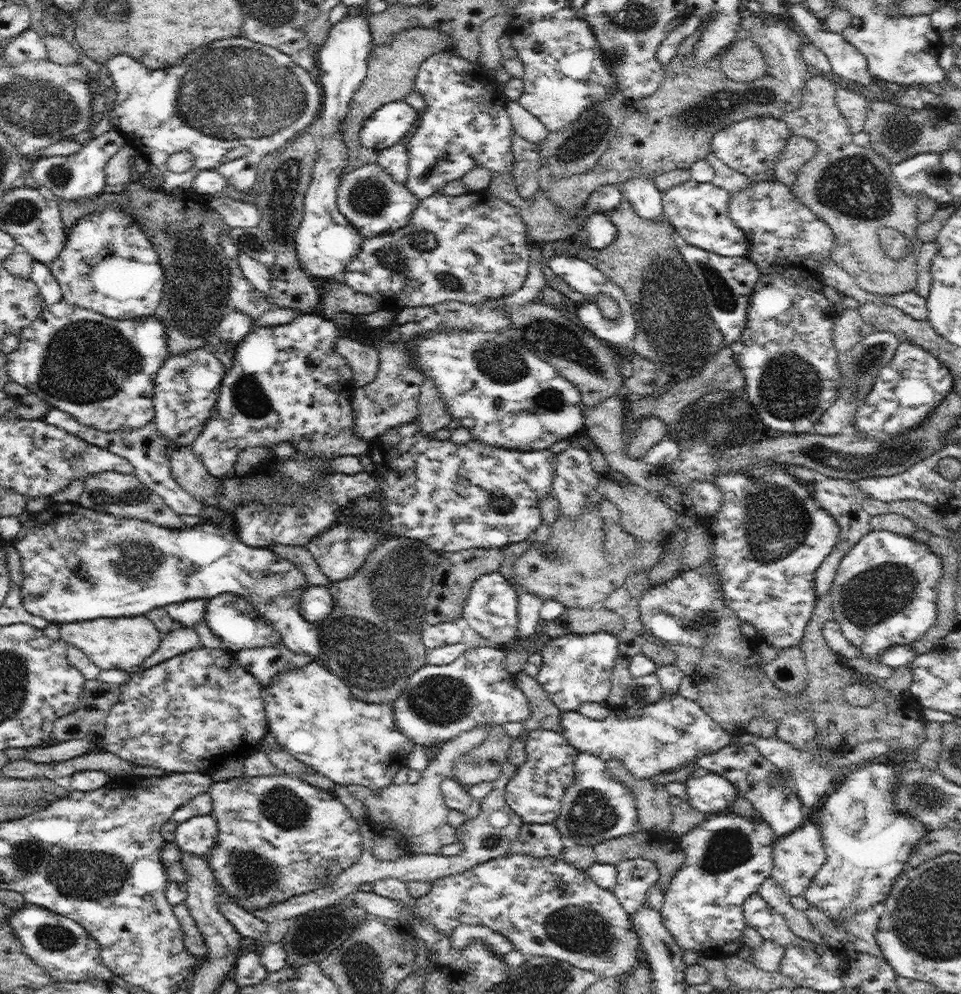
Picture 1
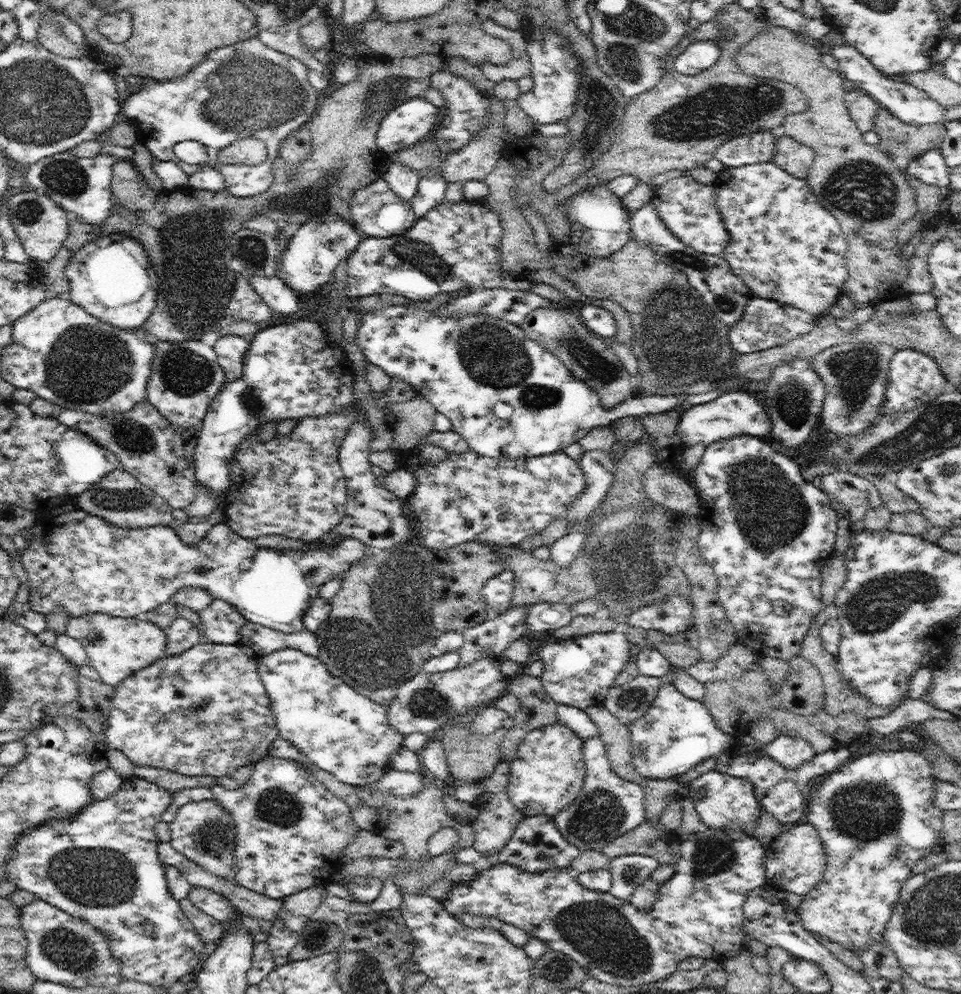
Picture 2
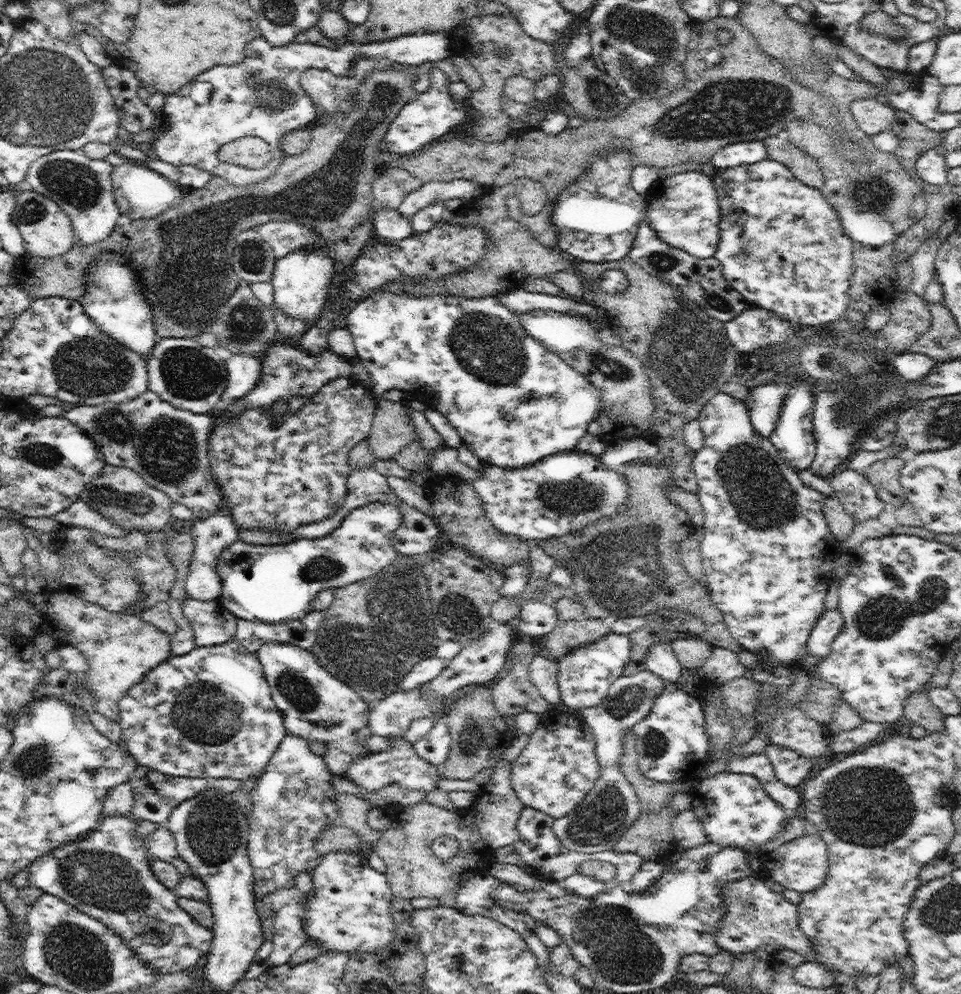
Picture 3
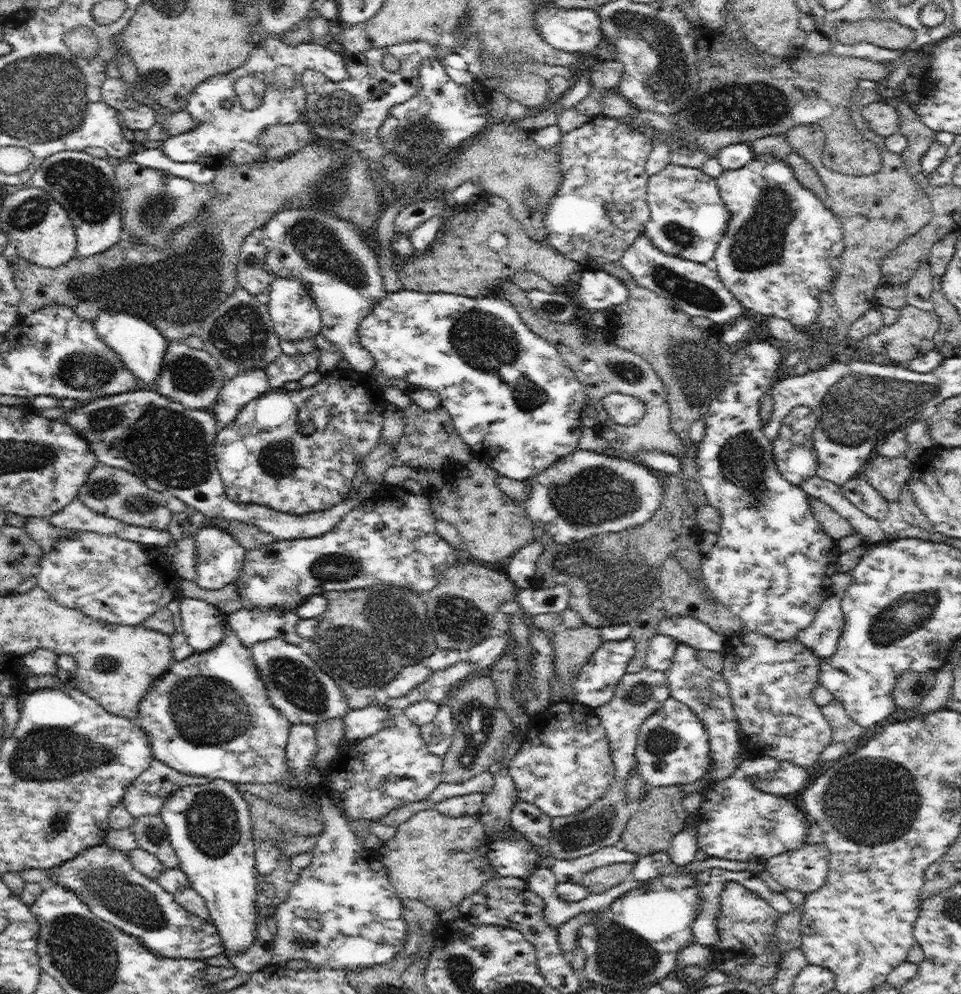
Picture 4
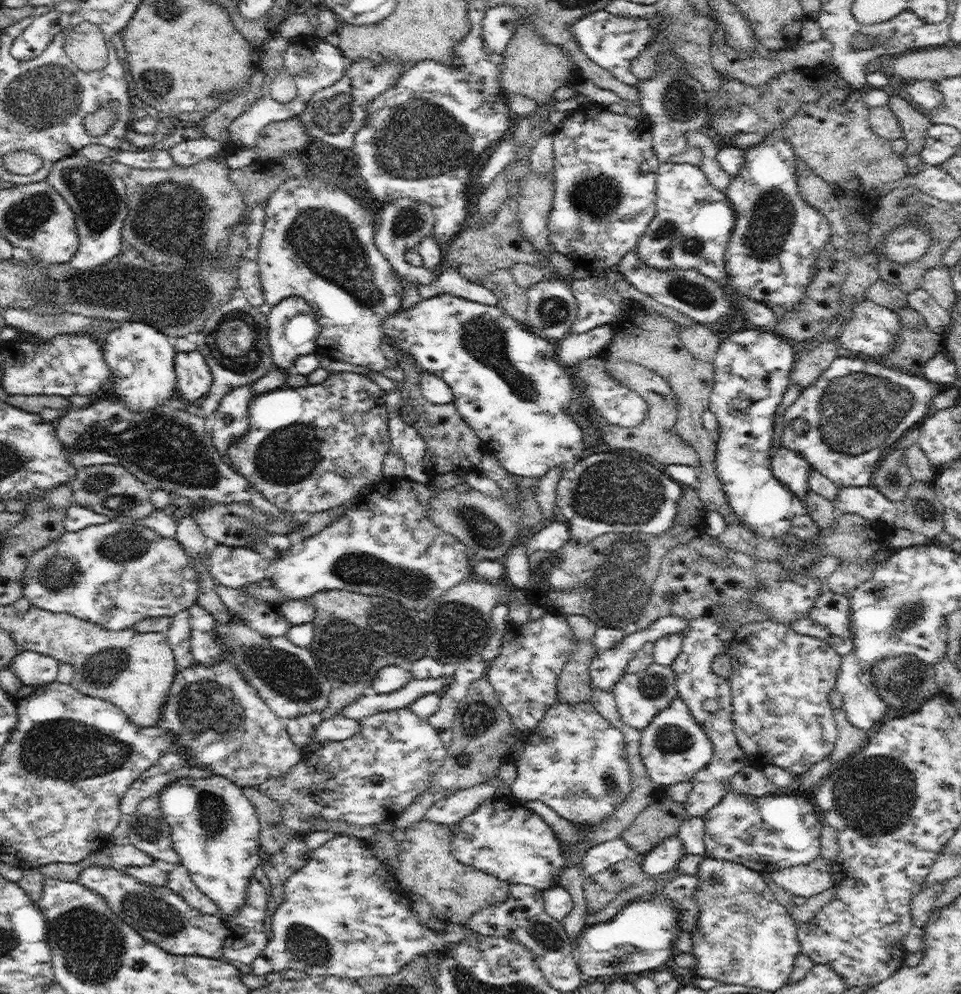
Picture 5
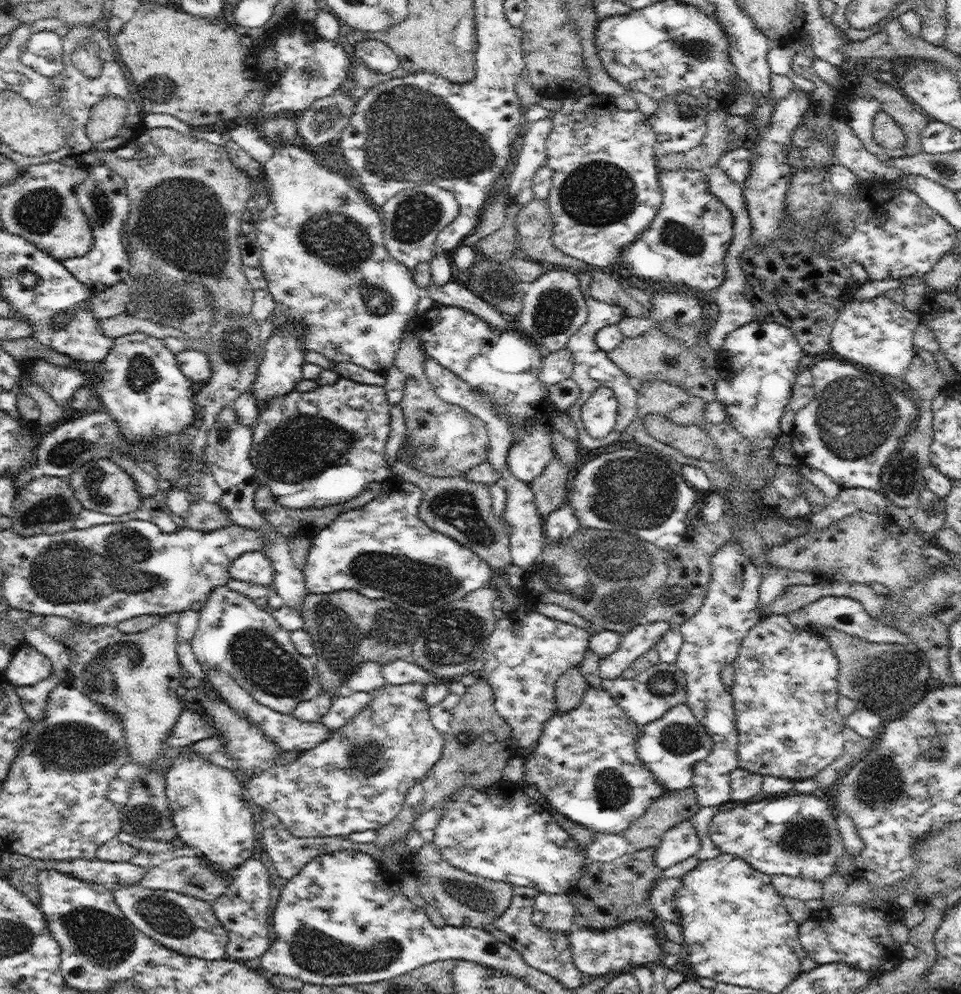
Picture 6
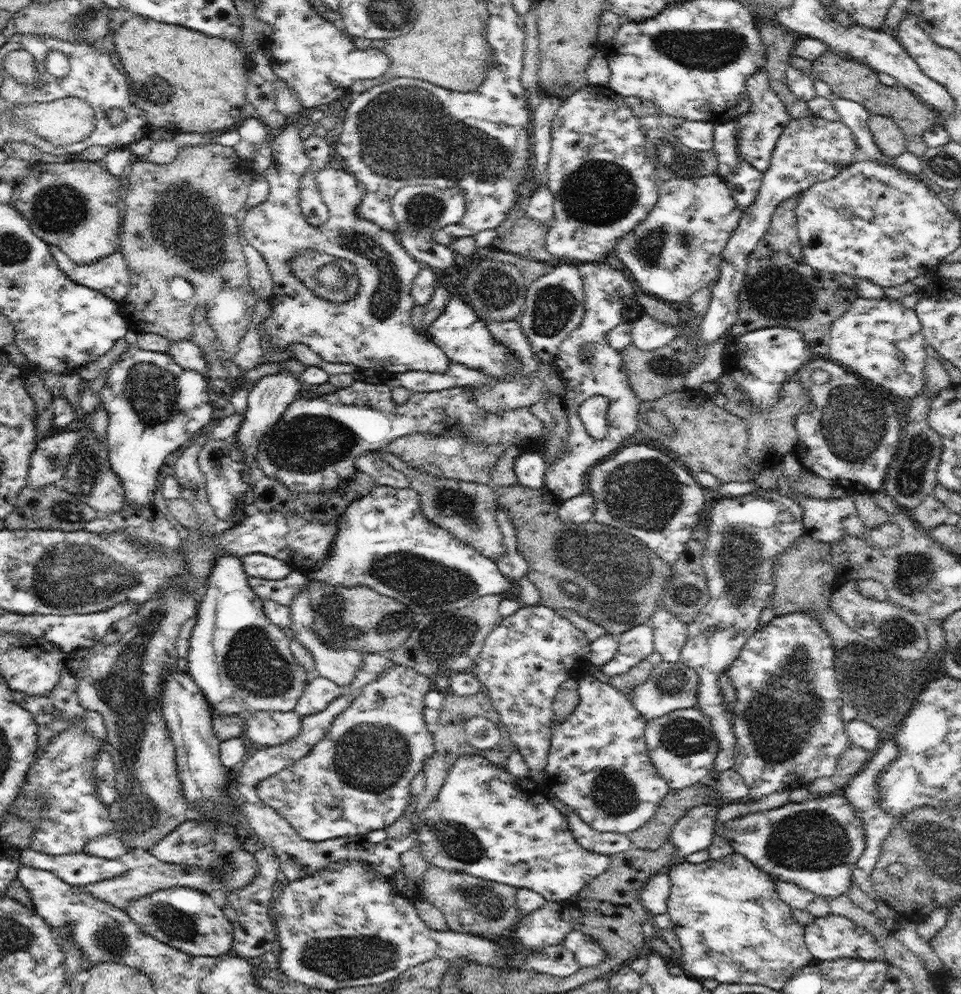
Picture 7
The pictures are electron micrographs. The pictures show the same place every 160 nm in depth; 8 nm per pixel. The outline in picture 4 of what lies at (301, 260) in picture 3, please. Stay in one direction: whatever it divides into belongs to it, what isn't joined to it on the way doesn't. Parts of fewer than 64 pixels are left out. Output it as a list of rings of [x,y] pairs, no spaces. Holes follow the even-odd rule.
[[[295,276],[275,278],[269,286],[268,296],[270,297],[270,302],[267,304],[269,316],[279,338],[296,342],[303,338],[315,338],[321,332],[320,310],[316,307],[314,298],[310,297],[307,286],[304,286],[299,278]]]

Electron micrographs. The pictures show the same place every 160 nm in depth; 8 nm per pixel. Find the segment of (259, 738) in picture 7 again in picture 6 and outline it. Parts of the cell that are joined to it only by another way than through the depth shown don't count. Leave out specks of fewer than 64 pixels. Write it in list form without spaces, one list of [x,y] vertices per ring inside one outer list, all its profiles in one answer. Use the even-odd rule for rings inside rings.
[[[208,669],[205,672],[205,681],[212,684],[214,689],[225,698],[232,710],[236,711],[242,719],[248,719],[250,723],[255,724],[276,746],[284,751],[300,751],[304,752],[314,748],[320,742],[324,742],[334,732],[329,730],[327,725],[318,722],[302,722],[295,718],[293,714],[281,714],[276,710],[271,710],[268,706],[260,705],[257,700],[254,700],[248,692],[246,692],[234,679],[232,675],[218,671],[218,669]]]

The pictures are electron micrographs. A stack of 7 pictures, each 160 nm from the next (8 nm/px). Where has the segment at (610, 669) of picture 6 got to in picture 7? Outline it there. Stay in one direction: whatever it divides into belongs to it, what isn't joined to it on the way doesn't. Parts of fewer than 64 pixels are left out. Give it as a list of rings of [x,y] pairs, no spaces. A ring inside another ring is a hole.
[[[642,623],[624,631],[618,637],[616,655],[610,662],[605,663],[600,671],[611,678],[633,670],[633,666],[644,661],[648,655],[655,652],[653,628],[650,623]]]

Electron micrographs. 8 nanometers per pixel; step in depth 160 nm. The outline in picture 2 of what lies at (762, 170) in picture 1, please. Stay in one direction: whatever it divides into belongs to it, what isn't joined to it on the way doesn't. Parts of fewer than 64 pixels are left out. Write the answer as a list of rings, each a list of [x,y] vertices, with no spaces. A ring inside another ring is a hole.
[[[770,130],[741,134],[721,144],[715,152],[724,167],[740,167],[773,161],[778,138]]]

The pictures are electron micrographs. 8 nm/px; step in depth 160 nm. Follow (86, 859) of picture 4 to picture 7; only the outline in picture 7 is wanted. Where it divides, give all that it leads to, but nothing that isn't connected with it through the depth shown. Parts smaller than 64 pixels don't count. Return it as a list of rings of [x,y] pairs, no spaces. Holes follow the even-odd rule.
[[[194,888],[160,889],[144,898],[133,900],[126,908],[128,917],[145,933],[197,957],[214,957],[230,953],[234,940],[233,926],[224,916],[222,907],[210,895]]]

